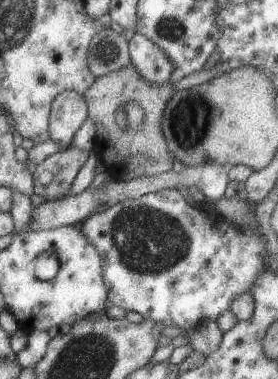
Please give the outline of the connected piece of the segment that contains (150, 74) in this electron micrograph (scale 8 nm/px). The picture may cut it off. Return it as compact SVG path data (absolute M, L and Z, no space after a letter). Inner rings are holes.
M135 32L128 41L128 55L138 75L150 85L163 86L170 82L171 61L147 37Z

